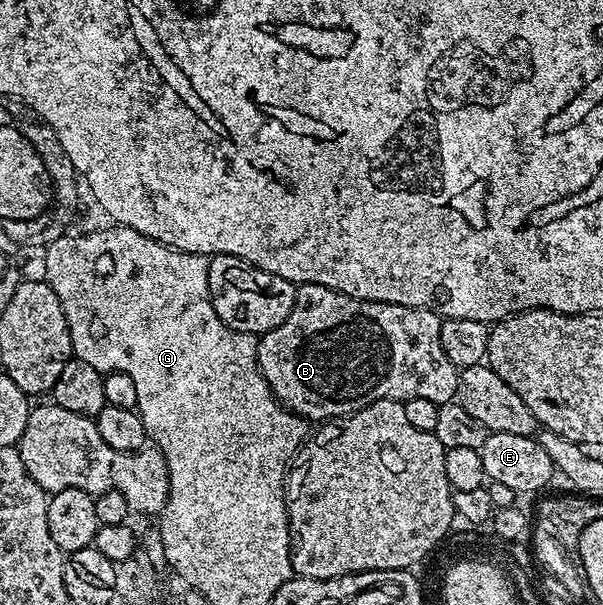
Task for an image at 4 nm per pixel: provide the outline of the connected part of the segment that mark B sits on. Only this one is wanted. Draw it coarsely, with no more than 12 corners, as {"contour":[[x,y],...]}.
{"contour":[[301,285],[259,369],[311,423],[456,400],[444,318]]}

